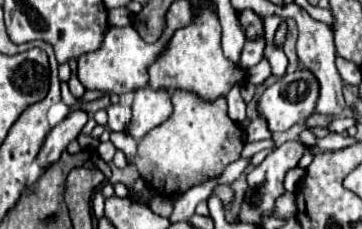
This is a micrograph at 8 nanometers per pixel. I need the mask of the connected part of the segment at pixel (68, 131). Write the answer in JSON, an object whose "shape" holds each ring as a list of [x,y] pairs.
{"shape":[[[77,109],[77,111],[73,111],[73,115],[69,115],[57,127],[51,129],[51,133],[47,135],[43,147],[41,147],[39,155],[37,155],[37,163],[39,163],[41,171],[45,171],[53,163],[57,163],[57,159],[61,159],[61,153],[67,149],[67,145],[73,139],[77,139],[77,135],[81,133],[87,119],[89,117],[83,111]]]}

